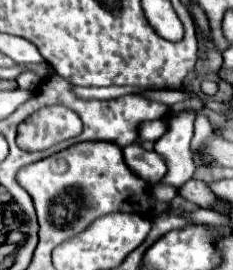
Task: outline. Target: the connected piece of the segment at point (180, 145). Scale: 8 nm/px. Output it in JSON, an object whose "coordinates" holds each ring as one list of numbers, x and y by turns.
{"coordinates":[[182,111,176,119,170,119,170,127,164,133,164,137,160,137,154,143,154,151,160,153,168,165,168,173,160,183,180,187,192,177,196,169,190,153,194,119,196,119,194,111]]}

